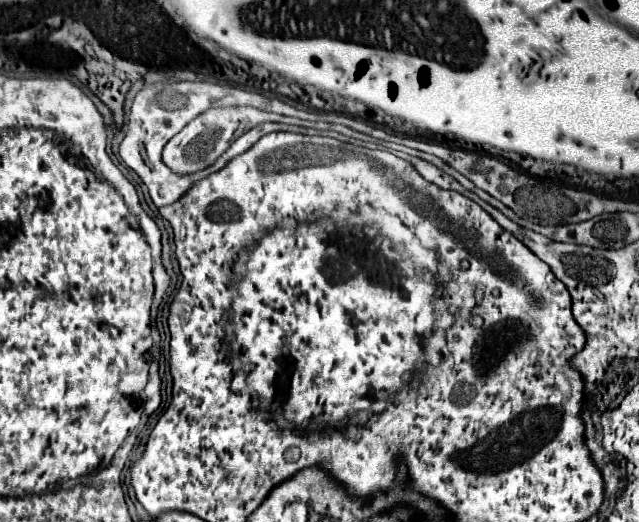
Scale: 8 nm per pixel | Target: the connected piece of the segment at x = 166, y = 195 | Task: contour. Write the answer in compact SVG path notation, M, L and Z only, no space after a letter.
M154 82L154 84L146 84L134 98L130 112L126 114L126 122L124 122L124 140L120 142L120 156L124 160L124 164L128 168L132 168L142 182L148 186L150 198L154 200L154 204L166 206L170 202L176 202L196 180L202 180L206 176L210 176L212 172L218 172L220 168L224 168L234 156L246 152L254 142L258 142L264 134L268 132L302 132L302 134L322 134L322 130L312 130L312 128L300 128L300 126L288 126L288 124L260 124L256 128L252 128L250 132L242 134L232 146L230 150L226 150L216 162L214 166L208 166L196 174L176 174L172 170L168 170L168 166L164 166L162 162L162 148L166 146L166 142L178 134L186 122L190 122L190 118L206 112L208 108L214 106L254 106L260 110L268 110L268 112L276 112L276 114L284 114L284 116L296 116L296 118L308 118L308 112L296 110L292 106L288 106L286 102L274 98L266 98L262 94L256 92L248 92L242 88L234 88L228 84L216 84L216 82Z

